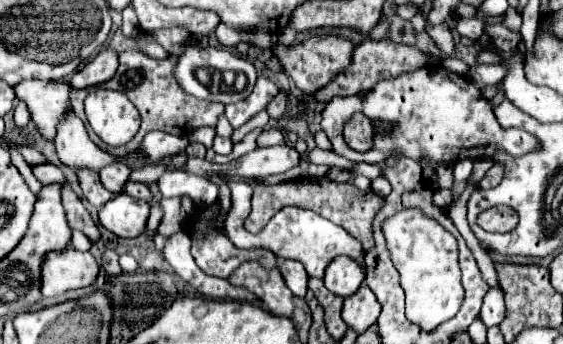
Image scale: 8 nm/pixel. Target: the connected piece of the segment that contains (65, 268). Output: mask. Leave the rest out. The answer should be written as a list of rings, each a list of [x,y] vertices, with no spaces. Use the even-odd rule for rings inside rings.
[[[77,249],[53,251],[43,263],[43,297],[57,297],[67,291],[89,287],[97,281],[99,263],[91,253]]]

